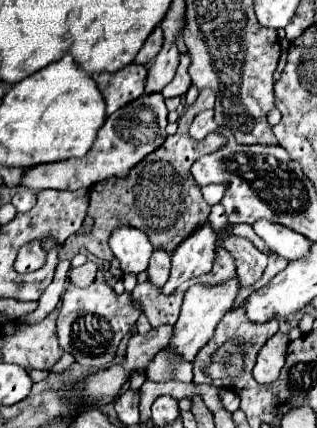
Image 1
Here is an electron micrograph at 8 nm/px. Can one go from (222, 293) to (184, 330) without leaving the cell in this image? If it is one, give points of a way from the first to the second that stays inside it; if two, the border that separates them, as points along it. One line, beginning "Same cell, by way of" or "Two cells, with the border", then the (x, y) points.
Same cell, by way of (195, 321)

